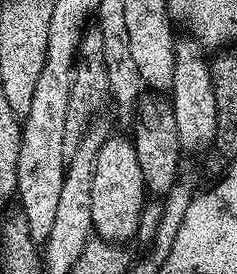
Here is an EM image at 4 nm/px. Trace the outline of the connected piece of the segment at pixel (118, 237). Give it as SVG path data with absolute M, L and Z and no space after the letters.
M111 136L96 156L96 172L92 176L92 220L94 234L105 242L126 244L138 232L142 205L147 202L148 191L144 176L140 176L140 164L136 160L136 148L129 137Z

